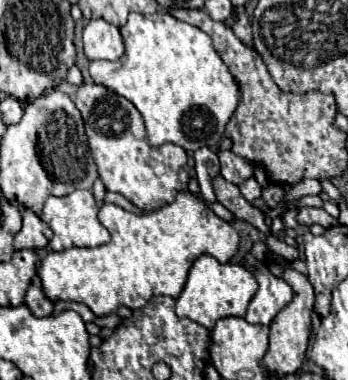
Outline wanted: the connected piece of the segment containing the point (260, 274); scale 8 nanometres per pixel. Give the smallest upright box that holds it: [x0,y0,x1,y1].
[244,253,294,325]

